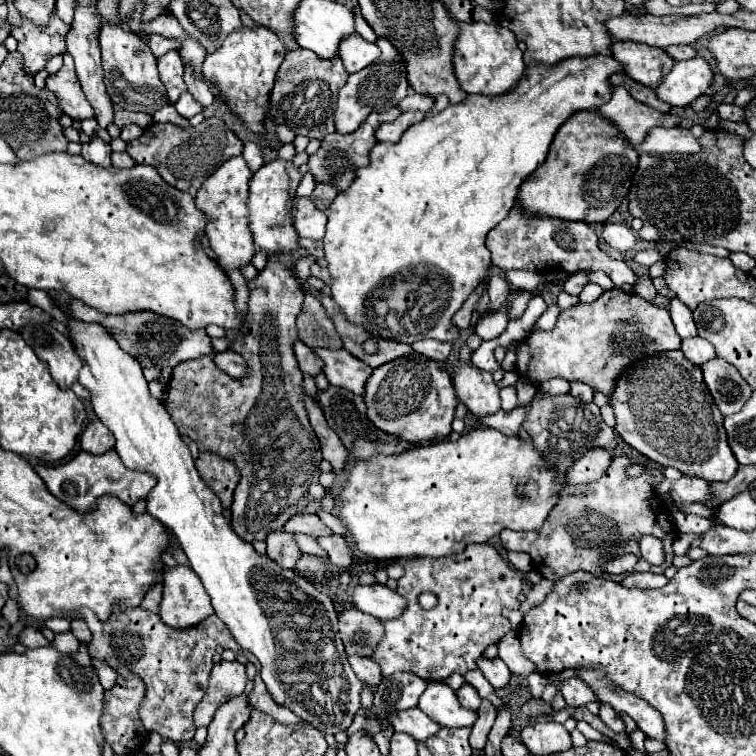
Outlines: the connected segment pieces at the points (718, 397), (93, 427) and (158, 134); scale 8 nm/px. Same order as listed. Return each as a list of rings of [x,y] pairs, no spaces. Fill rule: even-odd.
[[[714,358],[702,364],[702,372],[708,390],[724,416],[736,414],[752,394],[750,384],[740,376],[740,372],[732,364],[722,358]]]
[[[92,420],[80,436],[80,446],[90,454],[100,454],[114,446],[114,436],[100,420]]]
[[[206,118],[198,126],[180,128],[176,124],[152,124],[144,130],[144,134],[128,144],[128,154],[138,164],[150,164],[158,170],[158,174],[174,188],[182,192],[190,192],[192,196],[200,190],[202,182],[230,156],[240,156],[244,144],[226,128],[222,118]]]

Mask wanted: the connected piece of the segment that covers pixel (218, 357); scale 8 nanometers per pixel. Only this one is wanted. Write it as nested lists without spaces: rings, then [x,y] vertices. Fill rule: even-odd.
[[[232,350],[216,352],[216,354],[212,356],[212,360],[214,360],[214,364],[216,364],[220,370],[224,370],[224,372],[226,372],[228,376],[232,376],[232,378],[242,378],[242,376],[248,372],[244,358],[242,358],[240,354],[232,352]]]

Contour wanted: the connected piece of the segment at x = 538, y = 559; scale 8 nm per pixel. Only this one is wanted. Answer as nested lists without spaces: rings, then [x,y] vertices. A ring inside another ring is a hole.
[[[616,456],[612,458],[608,470],[598,480],[582,486],[566,486],[560,492],[558,506],[554,506],[554,510],[548,514],[540,530],[534,532],[502,530],[500,532],[502,548],[530,554],[534,570],[540,572],[542,578],[554,582],[576,570],[584,570],[612,582],[622,582],[624,574],[608,574],[604,570],[604,564],[624,554],[638,556],[634,572],[664,574],[664,570],[672,566],[674,558],[672,544],[676,540],[676,528],[670,522],[668,504],[660,500],[660,496],[656,494],[656,486],[664,478],[664,474],[660,468],[646,466],[646,472],[640,474],[638,478],[626,478],[626,466],[630,464],[632,464],[630,458]],[[570,520],[572,520],[572,534],[570,534]],[[646,534],[662,540],[666,552],[666,562],[662,566],[652,566],[642,558],[638,542]]]

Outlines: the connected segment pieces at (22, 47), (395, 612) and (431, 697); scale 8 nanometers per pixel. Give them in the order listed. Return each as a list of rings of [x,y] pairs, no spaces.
[[[52,16],[50,18],[50,28],[46,28],[46,32],[38,32],[38,28],[30,28],[30,24],[24,24],[18,26],[18,28],[12,28],[12,36],[18,40],[18,52],[22,54],[22,68],[26,74],[36,74],[40,70],[44,70],[46,62],[56,56],[56,54],[64,54],[66,50],[66,34],[70,32],[70,24],[62,22],[58,16]]]
[[[372,584],[372,586],[356,586],[354,588],[354,600],[352,604],[378,618],[378,620],[394,620],[406,610],[406,600],[396,592],[390,590],[384,584]]]
[[[432,680],[426,692],[420,696],[420,710],[436,724],[446,728],[466,728],[472,726],[478,718],[476,710],[460,706],[454,690],[448,684],[436,680]]]

